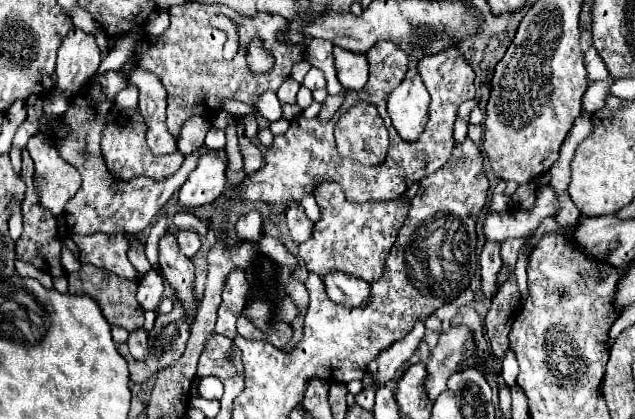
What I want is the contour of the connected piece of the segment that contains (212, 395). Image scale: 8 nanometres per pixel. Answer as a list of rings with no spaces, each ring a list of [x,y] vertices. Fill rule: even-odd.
[[[215,376],[201,377],[199,393],[203,399],[221,399],[223,397],[223,383]]]

